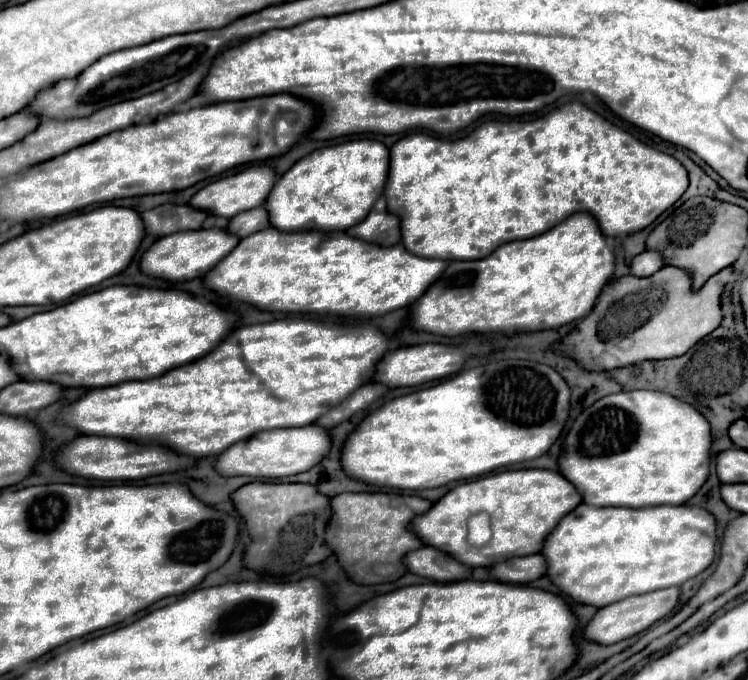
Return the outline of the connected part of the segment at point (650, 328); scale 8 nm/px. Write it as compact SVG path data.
M660 268L648 278L622 276L610 280L600 292L592 314L582 318L568 336L556 342L554 350L592 372L616 370L642 360L680 356L720 324L720 292L730 274L732 268L724 268L698 292L692 292L692 278L680 268Z

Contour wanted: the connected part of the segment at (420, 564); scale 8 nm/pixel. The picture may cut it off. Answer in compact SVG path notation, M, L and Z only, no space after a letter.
M422 546L420 550L408 552L404 556L404 564L412 574L432 578L436 582L454 582L470 574L468 566L430 546Z

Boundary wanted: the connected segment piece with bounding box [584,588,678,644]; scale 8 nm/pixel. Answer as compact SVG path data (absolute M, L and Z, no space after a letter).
M668 588L668 590L654 590L652 594L640 594L640 596L632 596L632 598L624 598L612 606L604 606L600 608L592 620L584 626L584 638L590 642L598 642L598 644L614 644L620 642L624 638L630 638L642 630L646 630L648 626L652 626L656 620L664 618L678 602L678 588Z

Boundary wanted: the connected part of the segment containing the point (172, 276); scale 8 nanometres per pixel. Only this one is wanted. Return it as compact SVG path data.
M212 228L212 230L188 230L182 234L170 234L168 238L158 238L140 258L140 272L152 278L160 278L166 282L186 282L204 276L232 246L236 246L238 238L232 238L232 234L224 234L224 230Z

